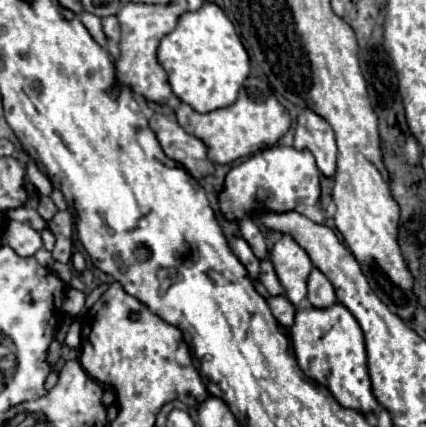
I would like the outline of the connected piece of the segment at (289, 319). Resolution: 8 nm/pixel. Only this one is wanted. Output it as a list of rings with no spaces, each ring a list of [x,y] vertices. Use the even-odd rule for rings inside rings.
[[[269,296],[267,304],[273,312],[273,316],[277,318],[277,322],[285,328],[293,326],[293,316],[295,316],[295,308],[289,304],[289,300],[285,296]]]

